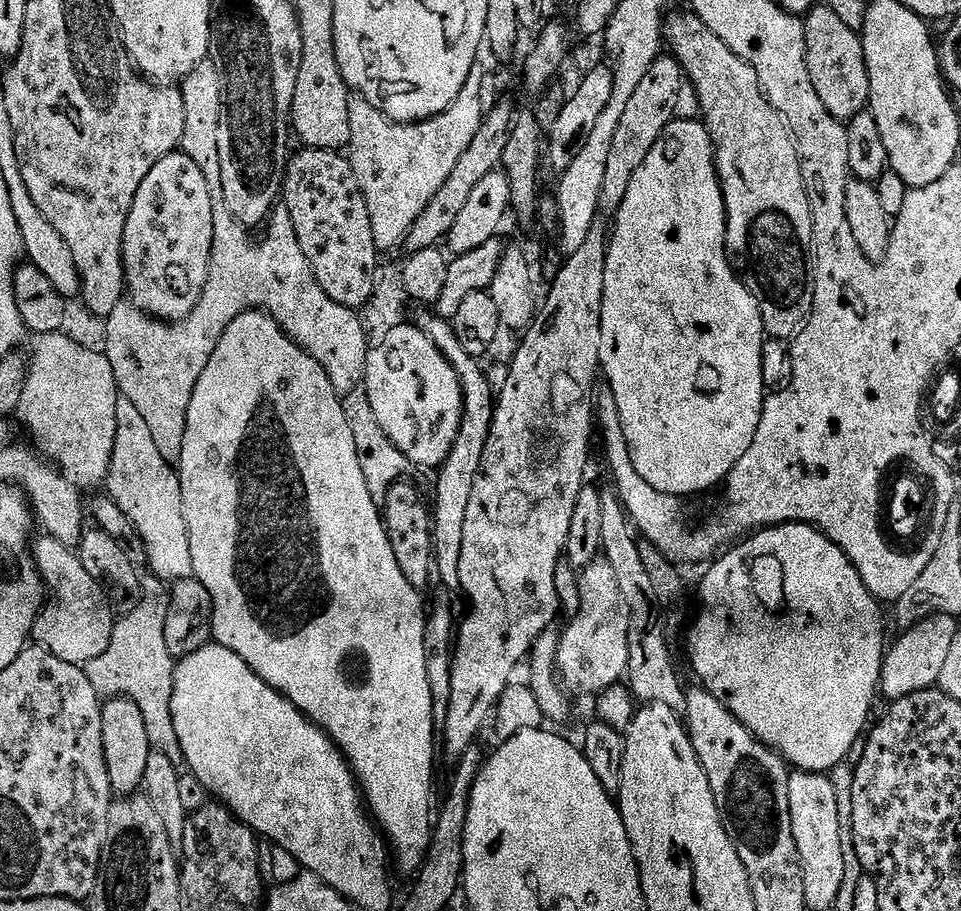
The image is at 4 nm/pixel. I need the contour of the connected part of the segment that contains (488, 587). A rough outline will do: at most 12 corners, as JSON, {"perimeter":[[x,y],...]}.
{"perimeter":[[610,225],[512,356],[462,522],[456,762],[561,611]]}

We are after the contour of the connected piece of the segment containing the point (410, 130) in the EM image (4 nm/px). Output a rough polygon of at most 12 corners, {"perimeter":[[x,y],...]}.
{"perimeter":[[479,70],[399,124],[351,97],[346,155],[374,246],[399,249],[485,117]]}

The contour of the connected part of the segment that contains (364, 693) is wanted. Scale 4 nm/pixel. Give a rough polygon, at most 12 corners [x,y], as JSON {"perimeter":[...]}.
{"perimeter":[[259,310],[178,475],[212,640],[432,845],[426,604],[344,401]]}

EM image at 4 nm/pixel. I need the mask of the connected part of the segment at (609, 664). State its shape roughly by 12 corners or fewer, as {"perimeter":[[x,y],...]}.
{"perimeter":[[603,558],[579,575],[581,609],[560,635],[569,693],[625,679],[630,606]]}

